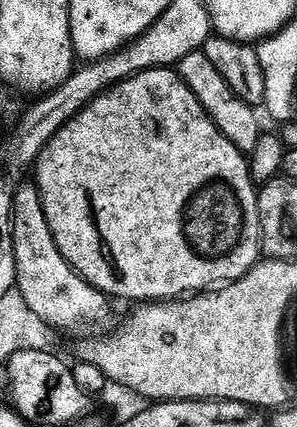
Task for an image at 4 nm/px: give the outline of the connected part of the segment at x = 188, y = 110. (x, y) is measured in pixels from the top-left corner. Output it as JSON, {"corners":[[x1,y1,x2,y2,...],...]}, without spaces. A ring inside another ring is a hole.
{"corners":[[169,67,150,68,145,72,138,72,95,97,48,141,46,148,37,159,36,170,38,170,36,187,39,196,42,197,42,209,48,226,52,230,52,238,62,257,71,264,79,276,83,276,93,288,98,288,101,292,106,293,107,297,119,296,122,300,142,300,138,302,174,302,179,298,186,298,191,294,202,294,207,290,214,290,225,285,226,279,218,278,220,262,216,262,216,260,224,260,226,252,236,252,240,242,246,238,246,230,248,230,246,228,246,224,248,224,246,208,240,198,240,192,248,194,252,190,252,194,259,194,259,189,250,176,247,157,232,142,228,142,228,138,214,125,212,118,204,110,204,106,200,106,196,94,192,94,192,90,188,90,186,83,178,77,177,71,171,70],[216,204,230,204,234,208,226,208,220,212,222,214,220,216,222,220,218,222,220,232,216,232,218,236,214,238,212,250,208,250,208,252,212,252,212,258,210,258,212,264,206,264,206,262,198,262,188,252,186,244,190,244,194,236,202,236,206,220]]}

